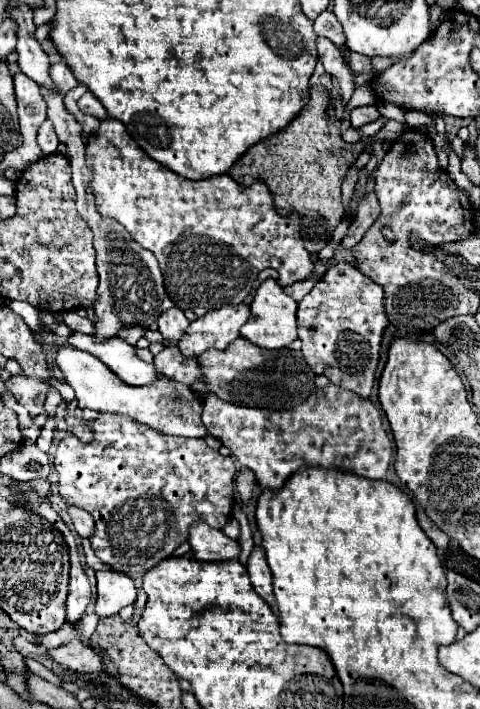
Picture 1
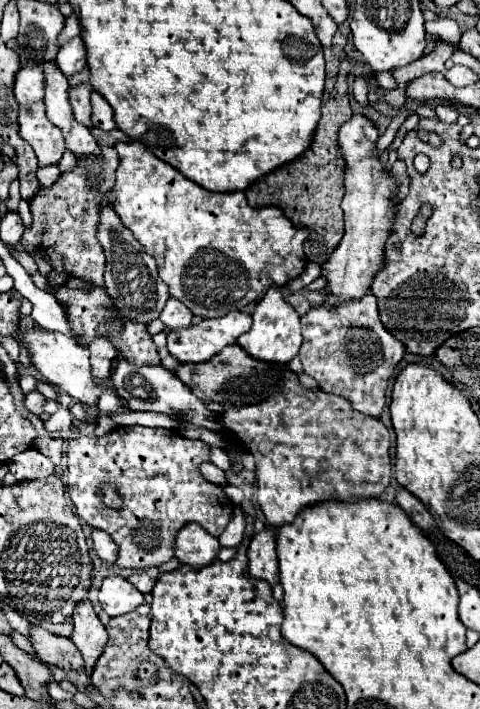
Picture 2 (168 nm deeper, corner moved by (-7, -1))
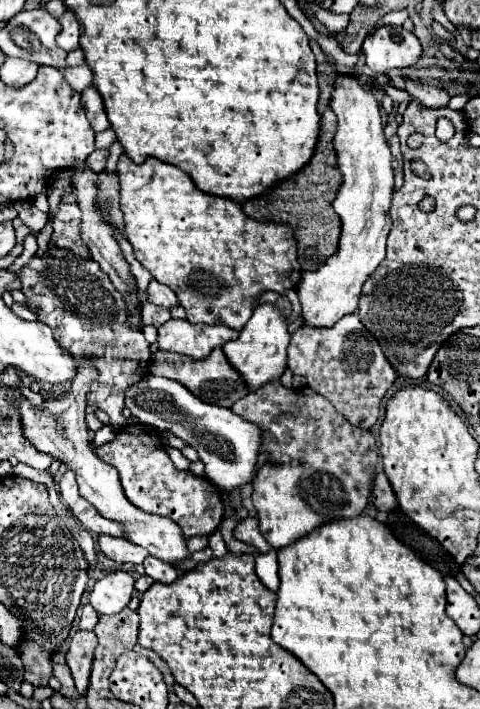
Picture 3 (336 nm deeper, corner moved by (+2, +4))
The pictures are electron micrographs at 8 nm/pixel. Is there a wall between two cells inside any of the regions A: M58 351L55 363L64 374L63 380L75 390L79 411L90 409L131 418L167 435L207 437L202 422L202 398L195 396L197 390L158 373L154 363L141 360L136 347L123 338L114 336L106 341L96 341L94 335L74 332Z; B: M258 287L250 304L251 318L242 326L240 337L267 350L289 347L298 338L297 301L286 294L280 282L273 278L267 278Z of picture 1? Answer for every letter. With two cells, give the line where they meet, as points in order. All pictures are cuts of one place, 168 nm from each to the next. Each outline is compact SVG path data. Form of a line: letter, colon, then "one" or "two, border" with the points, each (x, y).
A: two, border (67, 344), (92, 353), (128, 384), (136, 385), (150, 382), (155, 378), (157, 372)
B: one

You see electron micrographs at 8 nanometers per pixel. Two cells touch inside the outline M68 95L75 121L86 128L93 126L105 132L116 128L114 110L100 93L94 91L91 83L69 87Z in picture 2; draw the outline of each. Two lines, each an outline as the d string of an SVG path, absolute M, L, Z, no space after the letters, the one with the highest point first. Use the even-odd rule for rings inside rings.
M89 82L80 83L75 87L69 87L69 103L75 121L86 128L92 128L91 123L91 93L94 89Z
M97 91L91 93L91 123L101 131L112 131L116 128L114 121L114 110L110 107L106 99Z

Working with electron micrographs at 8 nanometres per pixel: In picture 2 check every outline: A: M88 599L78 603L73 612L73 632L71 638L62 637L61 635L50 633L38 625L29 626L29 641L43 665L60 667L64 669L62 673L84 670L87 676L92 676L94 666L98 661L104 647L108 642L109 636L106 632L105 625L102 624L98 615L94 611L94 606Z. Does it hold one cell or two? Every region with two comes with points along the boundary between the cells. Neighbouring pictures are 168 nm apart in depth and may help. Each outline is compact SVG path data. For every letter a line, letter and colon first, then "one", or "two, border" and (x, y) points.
A: two, border (71, 638), (82, 657), (83, 669)

